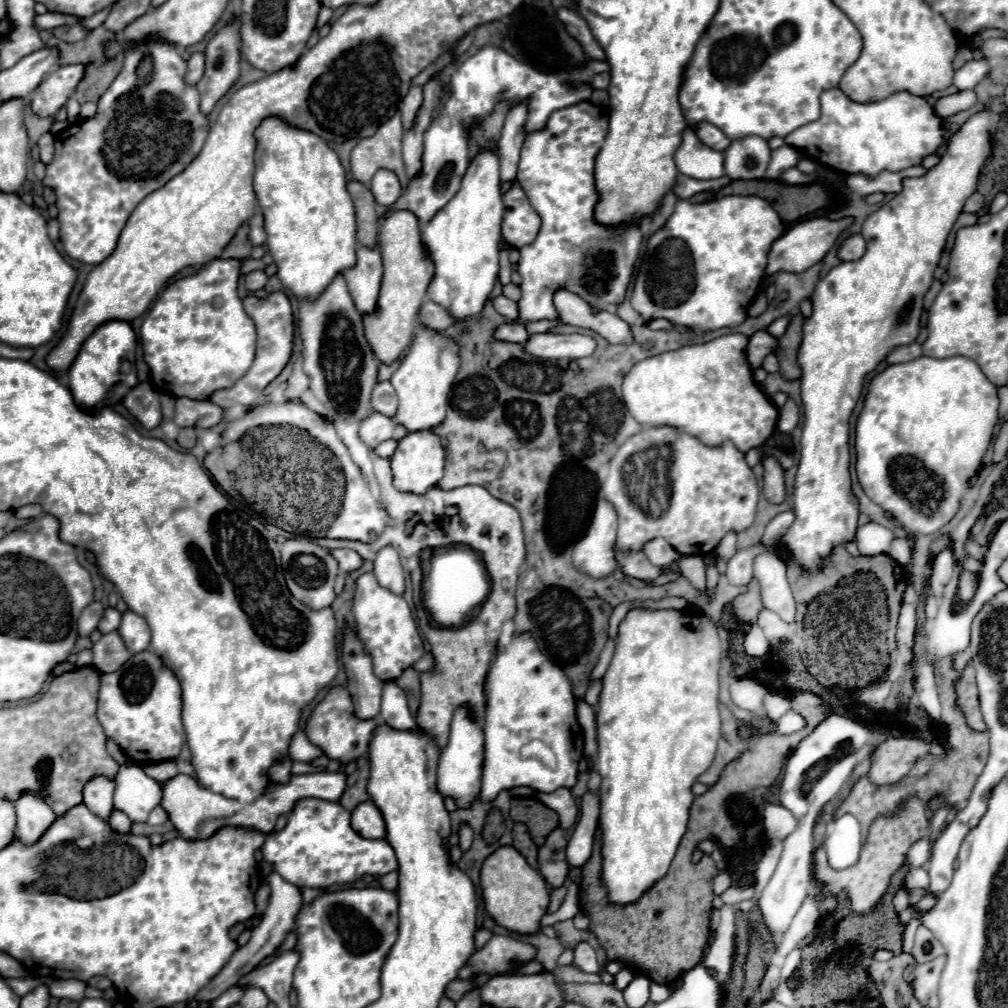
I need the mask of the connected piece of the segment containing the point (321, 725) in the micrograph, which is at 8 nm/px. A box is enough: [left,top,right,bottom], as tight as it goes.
[304,685,376,765]

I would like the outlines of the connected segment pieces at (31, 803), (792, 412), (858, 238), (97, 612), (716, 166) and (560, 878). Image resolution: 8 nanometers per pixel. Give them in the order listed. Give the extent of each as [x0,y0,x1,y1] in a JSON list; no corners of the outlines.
[[16,791,56,841],[776,397,800,433],[838,233,866,261],[78,601,104,637],[674,127,724,181],[538,829,568,887]]

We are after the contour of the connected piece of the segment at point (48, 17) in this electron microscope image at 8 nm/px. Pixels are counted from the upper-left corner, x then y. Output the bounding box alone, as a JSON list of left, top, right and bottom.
[34,13,80,29]

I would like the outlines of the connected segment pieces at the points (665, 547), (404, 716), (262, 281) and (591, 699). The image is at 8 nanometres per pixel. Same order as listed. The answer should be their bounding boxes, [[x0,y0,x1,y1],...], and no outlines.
[[644,539,680,574],[378,681,418,729],[246,271,268,291],[583,680,602,705]]

